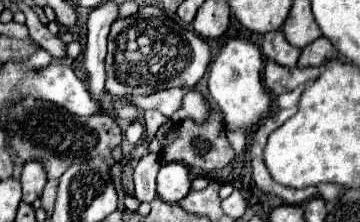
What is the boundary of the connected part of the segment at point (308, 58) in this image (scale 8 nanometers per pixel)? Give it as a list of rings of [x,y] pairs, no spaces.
[[[320,36],[320,38],[316,38],[312,44],[308,44],[308,46],[302,48],[298,66],[300,66],[300,68],[304,68],[304,66],[322,66],[324,60],[332,60],[332,58],[344,60],[344,58],[340,56],[340,52],[330,44],[330,40],[324,38],[324,36]]]

